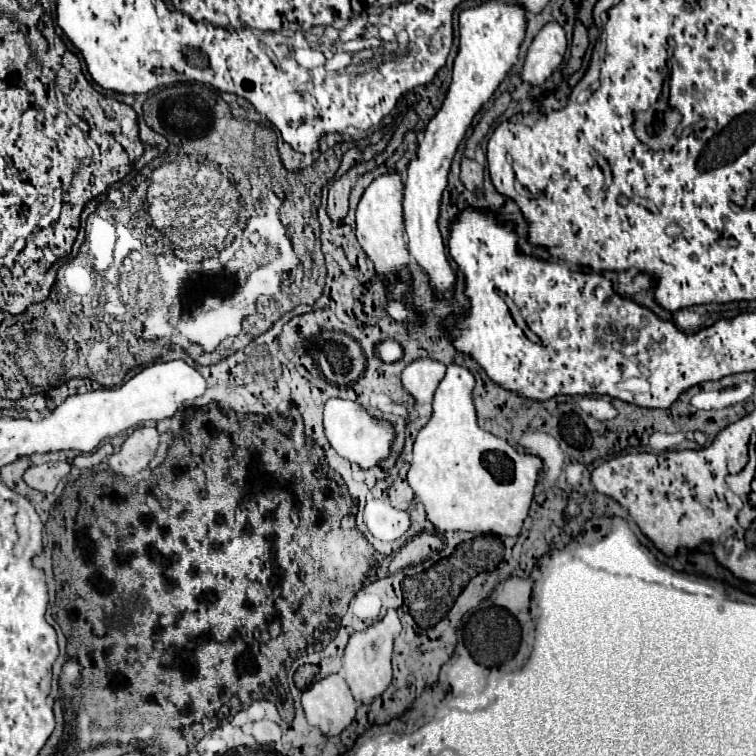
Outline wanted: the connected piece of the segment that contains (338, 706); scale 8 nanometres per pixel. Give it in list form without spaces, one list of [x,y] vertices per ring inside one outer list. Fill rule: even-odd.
[[[337,673],[315,681],[301,697],[307,721],[319,727],[327,737],[339,735],[355,717],[359,703],[353,699],[349,685]]]

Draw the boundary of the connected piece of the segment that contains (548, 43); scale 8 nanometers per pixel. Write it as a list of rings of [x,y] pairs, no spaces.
[[[555,21],[547,23],[535,35],[527,51],[525,67],[521,71],[523,81],[531,85],[543,85],[545,79],[561,65],[565,51],[567,51],[567,37],[563,27]]]

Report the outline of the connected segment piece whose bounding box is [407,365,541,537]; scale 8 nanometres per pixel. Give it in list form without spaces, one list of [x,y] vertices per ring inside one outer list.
[[[449,365],[439,389],[433,399],[433,415],[425,427],[415,437],[413,443],[413,461],[407,471],[407,481],[417,497],[423,503],[427,519],[435,525],[439,533],[443,531],[471,531],[471,533],[491,533],[499,537],[517,537],[521,525],[527,517],[527,511],[533,501],[533,489],[537,483],[537,471],[541,461],[535,455],[517,453],[507,441],[483,431],[477,425],[473,391],[475,379],[469,369],[459,365]]]

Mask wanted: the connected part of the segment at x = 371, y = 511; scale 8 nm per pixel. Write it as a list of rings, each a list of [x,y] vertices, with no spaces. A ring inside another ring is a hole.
[[[369,499],[363,511],[367,529],[373,537],[383,541],[399,539],[411,525],[411,517],[405,511],[399,511],[389,505],[389,501]]]

